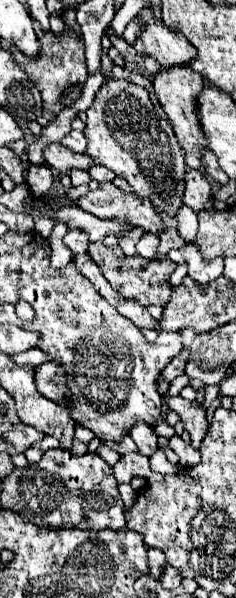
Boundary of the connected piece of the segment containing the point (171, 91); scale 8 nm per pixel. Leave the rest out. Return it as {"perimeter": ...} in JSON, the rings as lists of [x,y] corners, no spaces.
{"perimeter":[[[182,66],[182,68],[168,68],[168,70],[162,68],[154,76],[152,84],[154,84],[156,96],[158,96],[164,112],[166,112],[172,128],[174,128],[174,134],[186,152],[188,168],[204,174],[206,168],[202,164],[202,152],[208,150],[208,140],[204,140],[204,132],[200,132],[200,118],[196,116],[196,96],[200,96],[200,92],[204,90],[206,80],[196,70],[192,70],[190,66]]]}

